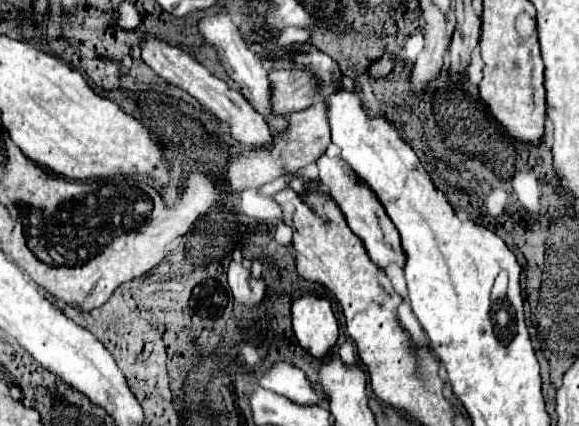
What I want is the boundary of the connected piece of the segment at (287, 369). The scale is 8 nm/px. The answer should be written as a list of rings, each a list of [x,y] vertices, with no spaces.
[[[288,361],[274,363],[266,373],[262,373],[262,377],[258,379],[258,385],[288,397],[298,405],[318,405],[326,401],[322,391],[308,381],[304,371],[300,371],[296,365]]]

